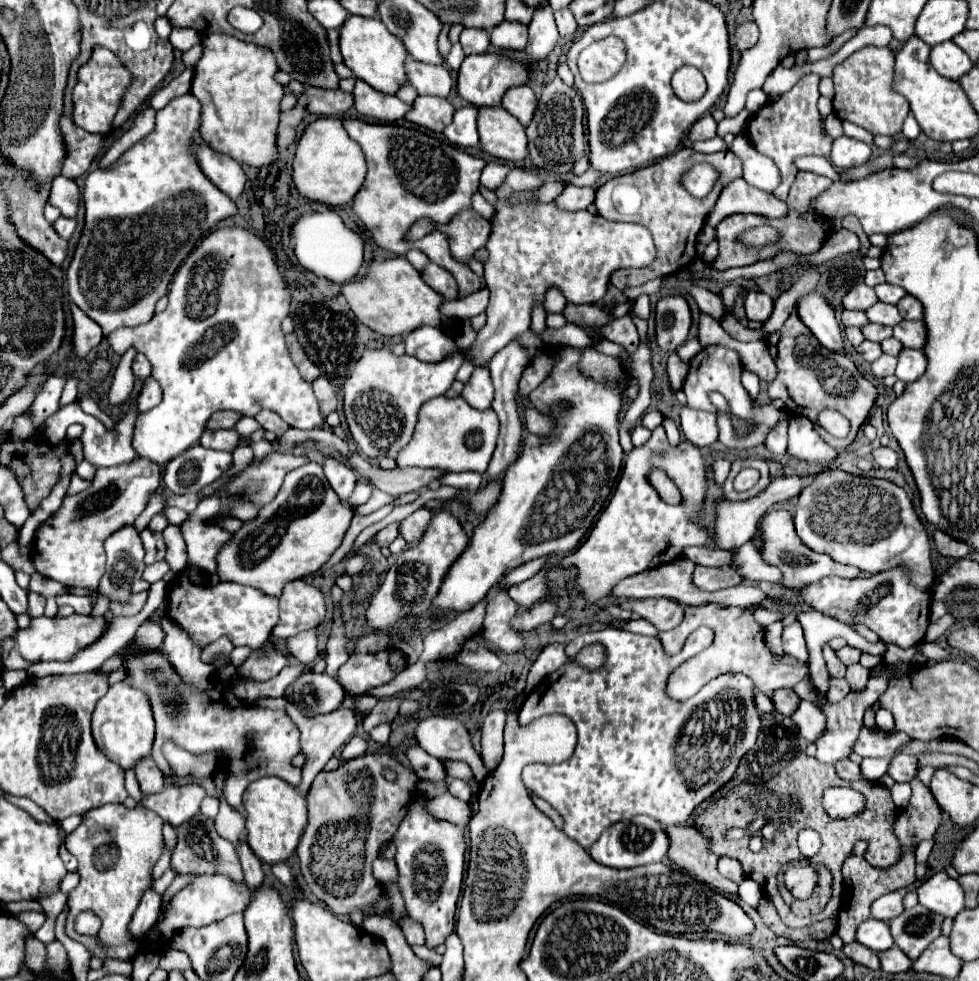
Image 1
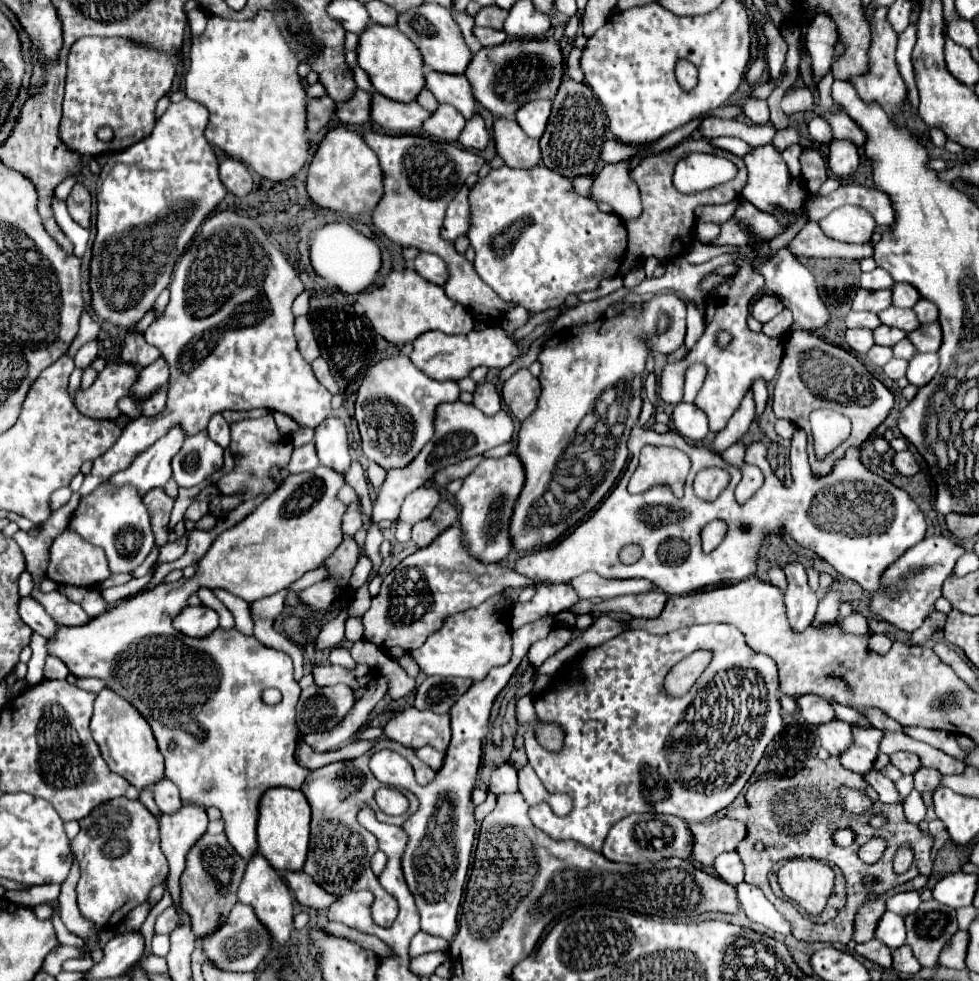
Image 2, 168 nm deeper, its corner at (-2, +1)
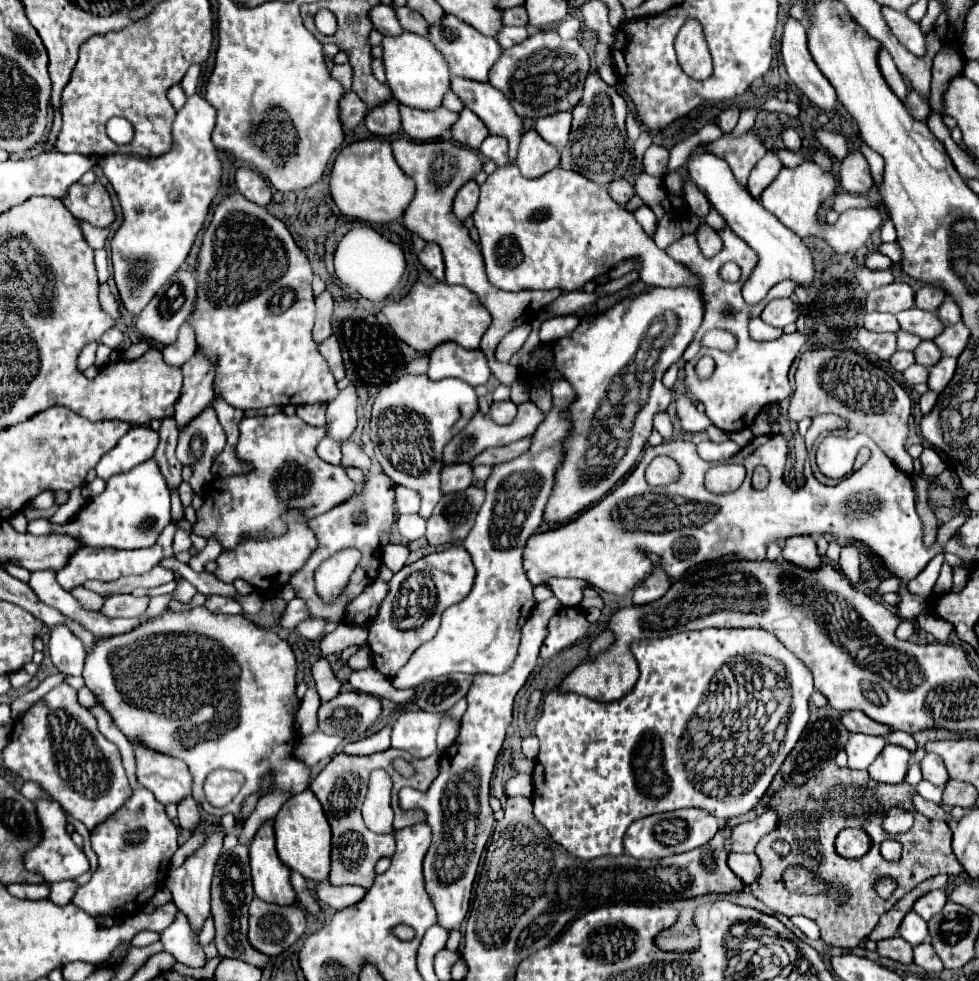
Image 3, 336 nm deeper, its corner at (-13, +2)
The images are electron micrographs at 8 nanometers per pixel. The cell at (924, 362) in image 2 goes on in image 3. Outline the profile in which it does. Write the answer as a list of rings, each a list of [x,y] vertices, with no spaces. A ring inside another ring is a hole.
[[[943,356],[943,360],[939,360],[939,364],[929,368],[929,382],[927,382],[929,388],[937,394],[943,392],[955,374],[955,368],[957,368],[957,360]]]

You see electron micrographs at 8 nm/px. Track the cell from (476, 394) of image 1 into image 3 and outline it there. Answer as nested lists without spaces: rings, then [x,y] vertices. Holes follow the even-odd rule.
[[[507,400],[507,402],[493,402],[491,404],[491,412],[489,412],[491,420],[501,424],[501,426],[511,424],[515,414],[517,414],[517,406],[511,400]]]

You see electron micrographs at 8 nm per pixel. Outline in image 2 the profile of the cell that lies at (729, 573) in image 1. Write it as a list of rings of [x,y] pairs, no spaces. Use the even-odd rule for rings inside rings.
[[[636,425],[628,439],[628,451],[630,463],[622,479],[588,521],[576,527],[574,533],[570,533],[560,543],[518,559],[518,573],[534,581],[548,582],[535,584],[536,594],[532,600],[516,602],[510,607],[510,629],[518,629],[548,615],[555,616],[558,611],[566,611],[576,605],[578,593],[572,589],[570,581],[588,571],[596,571],[598,575],[608,579],[644,577],[654,581],[656,587],[660,587],[668,595],[690,595],[708,585],[740,583],[756,573],[754,565],[762,535],[766,531],[776,531],[778,525],[782,525],[802,547],[812,549],[822,559],[826,559],[840,575],[860,583],[860,587],[868,593],[878,591],[880,575],[892,561],[896,561],[906,549],[918,545],[924,539],[924,515],[920,513],[914,499],[904,489],[892,485],[878,473],[870,471],[864,463],[860,463],[860,451],[856,447],[850,447],[846,455],[834,463],[828,475],[812,475],[806,453],[806,433],[802,429],[796,429],[792,435],[794,483],[790,485],[790,489],[778,481],[766,458],[765,444],[757,442],[746,449],[744,463],[762,469],[764,485],[744,505],[738,505],[738,501],[734,499],[734,487],[739,483],[741,470],[730,467],[720,455],[712,453],[704,445],[696,447],[686,443],[686,439],[676,431],[666,431],[660,435],[652,429]],[[644,445],[670,445],[690,457],[692,469],[684,483],[682,499],[676,499],[666,485],[656,485],[640,495],[628,493],[628,479],[638,465],[638,455]],[[706,467],[722,467],[730,473],[730,483],[716,501],[702,501],[692,489],[696,473]],[[712,519],[726,521],[728,531],[722,543],[706,555],[700,547],[700,531]],[[626,545],[638,545],[644,551],[644,555],[632,565],[624,565],[620,561],[620,551]]]

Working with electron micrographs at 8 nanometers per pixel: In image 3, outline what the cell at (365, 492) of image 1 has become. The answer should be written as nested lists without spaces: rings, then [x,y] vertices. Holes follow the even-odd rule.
[[[277,412],[275,416],[243,418],[241,436],[237,442],[237,458],[253,466],[247,474],[215,478],[203,490],[203,506],[197,510],[193,534],[217,538],[223,550],[235,548],[243,538],[267,538],[287,532],[283,514],[301,510],[305,520],[311,520],[329,508],[347,500],[355,482],[341,466],[327,464],[317,456],[317,444],[327,436],[325,428],[305,424],[299,416]]]

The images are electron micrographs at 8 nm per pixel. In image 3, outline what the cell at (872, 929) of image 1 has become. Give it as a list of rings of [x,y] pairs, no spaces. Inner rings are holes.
[[[909,912],[899,928],[899,936],[905,938],[911,946],[917,946],[929,936],[929,926],[917,912]]]

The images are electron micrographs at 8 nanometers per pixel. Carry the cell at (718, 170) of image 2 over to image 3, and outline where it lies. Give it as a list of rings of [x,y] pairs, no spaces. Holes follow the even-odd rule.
[[[701,144],[691,150],[685,168],[687,168],[693,184],[707,196],[709,204],[725,218],[727,226],[759,254],[759,264],[753,270],[751,278],[743,286],[743,296],[745,296],[747,304],[757,304],[761,298],[765,298],[767,290],[773,284],[777,284],[785,278],[789,278],[795,284],[801,284],[805,288],[811,286],[811,282],[815,278],[815,266],[813,266],[813,256],[811,256],[809,248],[805,246],[805,242],[795,232],[791,232],[787,226],[783,226],[777,216],[773,216],[769,210],[765,210],[761,206],[761,202],[755,200],[749,194],[749,190],[735,180],[729,164],[723,158],[707,152]]]

